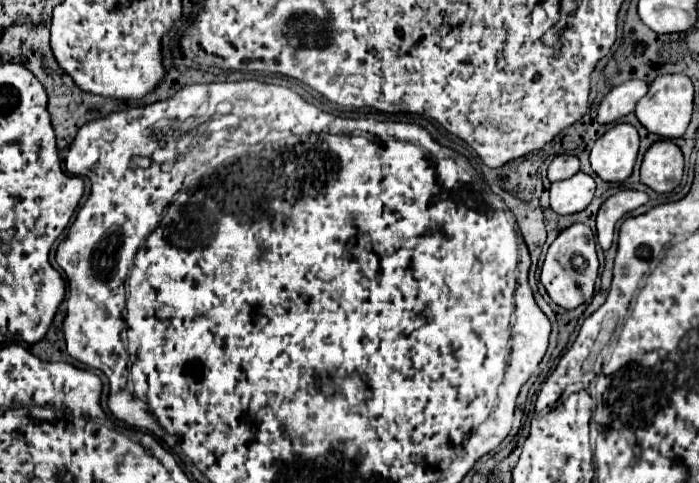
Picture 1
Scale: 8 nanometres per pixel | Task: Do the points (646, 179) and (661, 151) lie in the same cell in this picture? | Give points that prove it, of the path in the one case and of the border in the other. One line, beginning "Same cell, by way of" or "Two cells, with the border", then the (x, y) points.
Same cell, by way of (649, 164)

